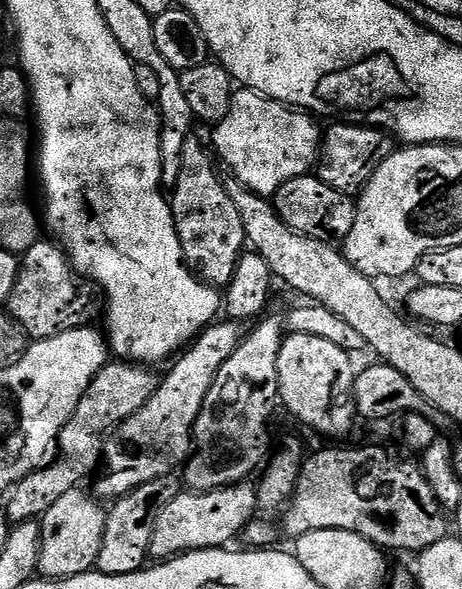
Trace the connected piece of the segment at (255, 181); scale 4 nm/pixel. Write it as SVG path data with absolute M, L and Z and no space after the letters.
M240 88L231 99L229 115L214 126L213 149L218 160L231 168L235 176L232 178L238 184L244 185L252 193L273 195L282 185L289 183L289 179L306 177L316 168L321 144L318 123L306 111L282 105L254 89Z

